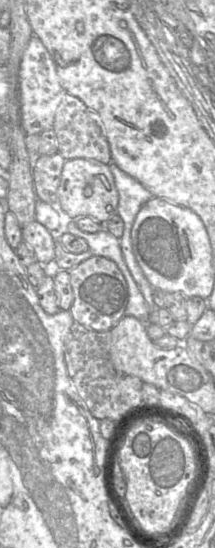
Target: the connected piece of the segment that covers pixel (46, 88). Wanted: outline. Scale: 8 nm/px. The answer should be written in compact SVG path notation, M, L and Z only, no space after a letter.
M31 37L16 75L16 93L20 125L26 134L40 134L53 129L55 113L65 90L60 82L52 56L39 37Z

